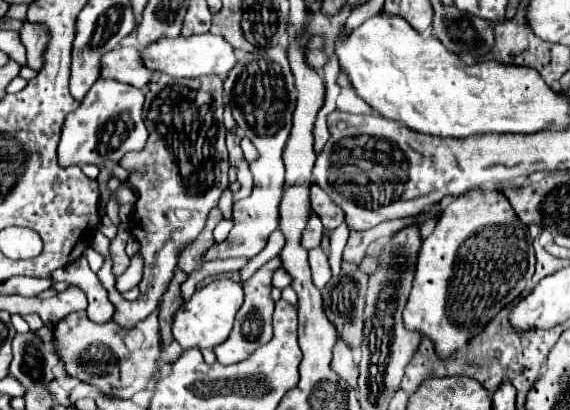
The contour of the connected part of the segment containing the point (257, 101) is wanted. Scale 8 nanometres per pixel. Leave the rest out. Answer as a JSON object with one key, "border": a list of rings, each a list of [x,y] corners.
{"border":[[[272,47],[268,53],[244,53],[240,55],[236,69],[228,75],[224,89],[230,99],[232,115],[242,129],[242,133],[256,145],[260,157],[250,165],[254,175],[254,191],[250,197],[234,203],[234,219],[236,225],[228,233],[222,243],[214,243],[204,255],[202,261],[214,261],[222,257],[256,257],[268,243],[272,231],[280,225],[278,205],[282,201],[284,191],[284,141],[288,141],[288,133],[292,129],[292,113],[296,105],[296,89],[294,77],[286,59],[286,51],[282,47]]]}

